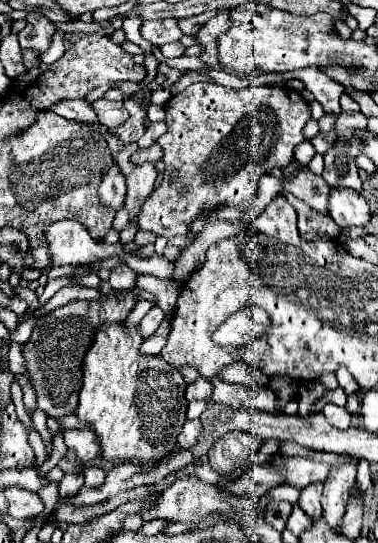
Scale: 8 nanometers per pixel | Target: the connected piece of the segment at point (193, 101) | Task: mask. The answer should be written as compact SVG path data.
M198 82L172 96L164 110L168 132L156 144L162 146L166 172L160 186L144 202L138 218L142 230L164 238L188 234L194 218L202 212L226 206L246 210L256 196L260 176L292 162L296 144L304 142L302 128L310 120L310 108L298 92L274 86L234 90Z

